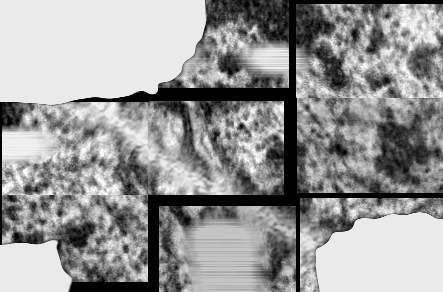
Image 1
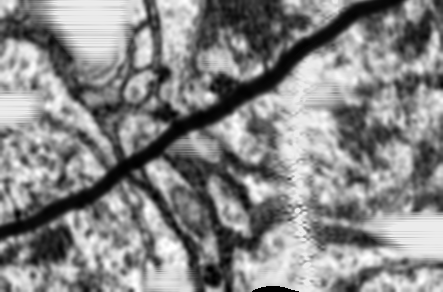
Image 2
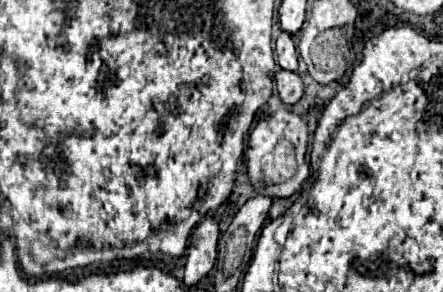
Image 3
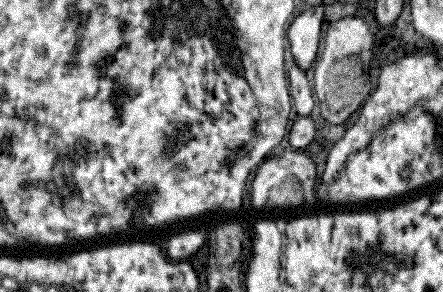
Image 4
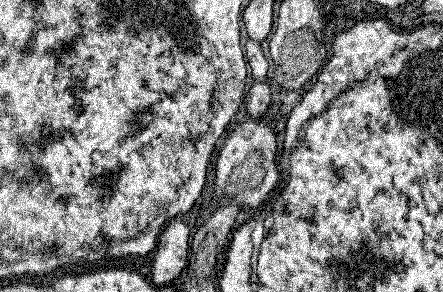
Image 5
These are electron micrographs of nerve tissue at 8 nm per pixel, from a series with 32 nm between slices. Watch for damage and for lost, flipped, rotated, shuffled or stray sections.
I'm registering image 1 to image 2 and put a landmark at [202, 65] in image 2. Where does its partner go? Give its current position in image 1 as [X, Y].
[210, 46]

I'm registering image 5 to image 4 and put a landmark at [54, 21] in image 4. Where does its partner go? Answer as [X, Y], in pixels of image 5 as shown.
[9, 7]

